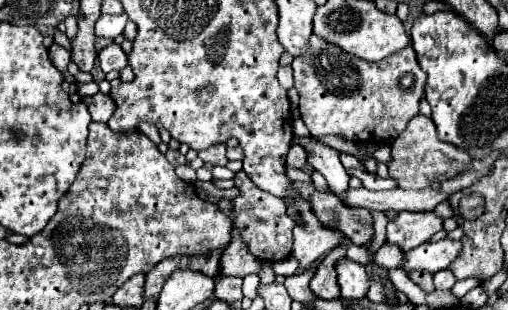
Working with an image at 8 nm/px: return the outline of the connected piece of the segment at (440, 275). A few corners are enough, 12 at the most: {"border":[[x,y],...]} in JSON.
{"border":[[450,270],[434,274],[436,290],[450,290],[454,274]]}

